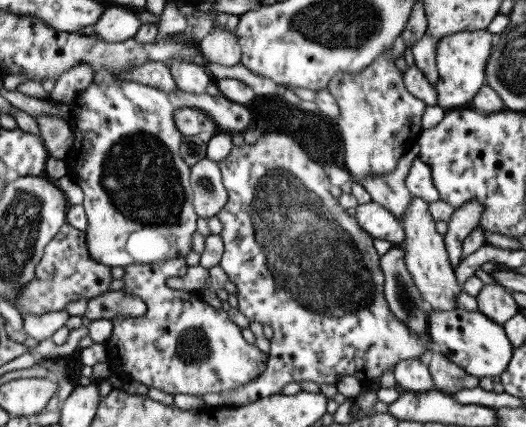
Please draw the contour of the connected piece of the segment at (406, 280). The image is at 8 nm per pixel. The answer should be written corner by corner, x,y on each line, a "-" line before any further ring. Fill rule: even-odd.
392,246
379,257
383,274
383,298
389,313
413,334
421,336
426,332
426,319
432,311
424,303
404,263
404,251

